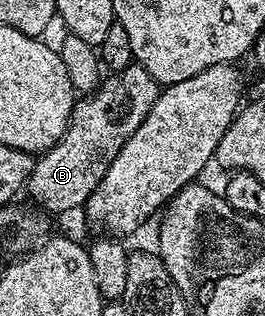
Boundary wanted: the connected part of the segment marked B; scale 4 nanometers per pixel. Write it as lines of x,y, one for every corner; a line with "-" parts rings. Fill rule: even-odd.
133,62
123,71
107,74
99,82
97,91
83,94
74,104
64,137
60,137
55,147
37,156
30,178
26,180
24,191
34,198
33,206
46,213
62,215
85,205
96,185
104,181
108,165
116,161
116,153
120,153
125,142
148,117
159,92
160,85
152,73

